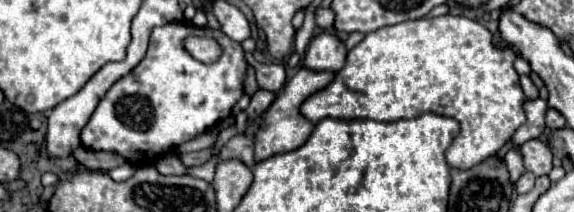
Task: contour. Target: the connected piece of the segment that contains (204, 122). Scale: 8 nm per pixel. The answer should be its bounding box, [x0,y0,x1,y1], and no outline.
[80,22,246,166]

